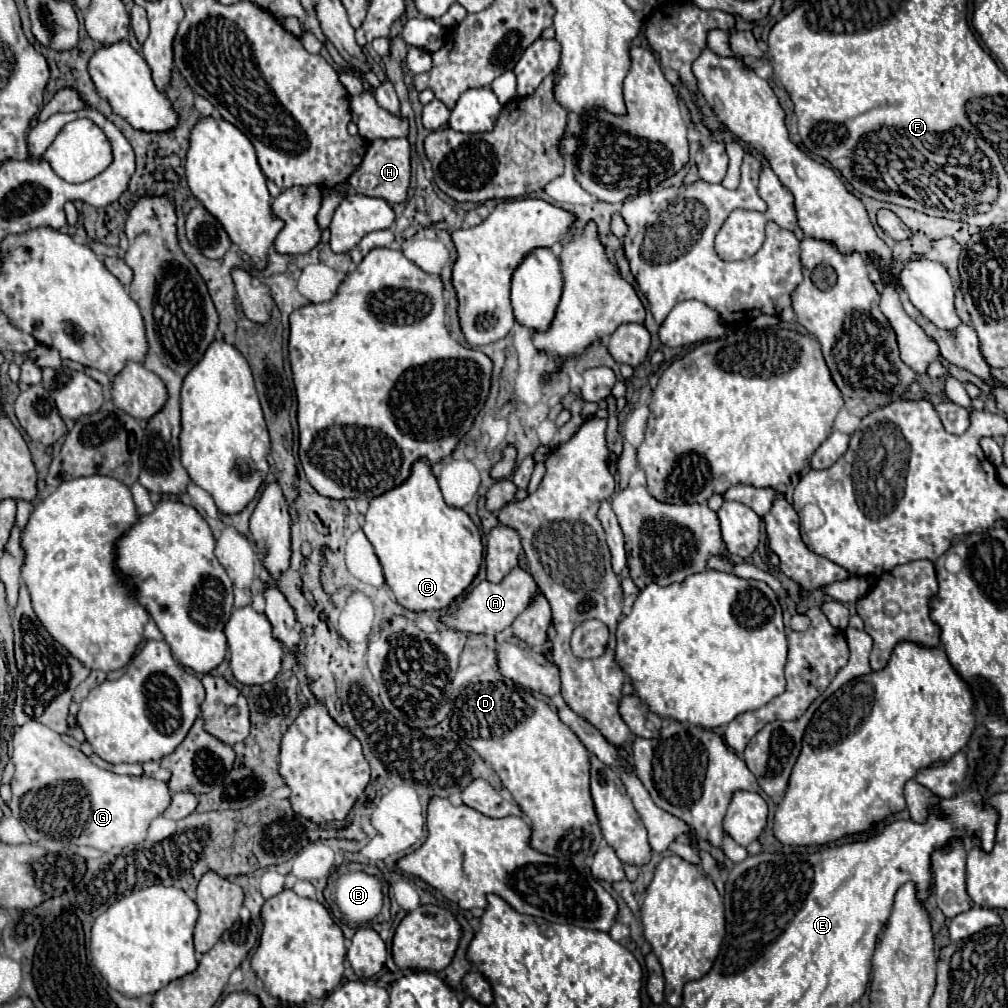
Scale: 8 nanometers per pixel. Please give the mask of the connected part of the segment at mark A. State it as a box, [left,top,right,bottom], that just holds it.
[440,567,536,635]

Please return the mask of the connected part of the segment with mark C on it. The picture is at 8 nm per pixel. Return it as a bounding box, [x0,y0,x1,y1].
[362,459,482,611]

